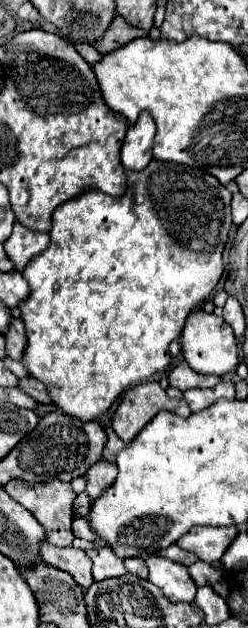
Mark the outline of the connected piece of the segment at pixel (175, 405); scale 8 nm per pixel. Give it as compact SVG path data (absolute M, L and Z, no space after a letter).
M149 380L143 384L137 384L135 388L127 390L123 396L123 402L119 404L115 416L113 416L113 430L123 442L131 442L141 428L157 416L157 412L169 410L183 418L191 414L185 400L173 400L165 394L165 390L159 386L159 382Z

